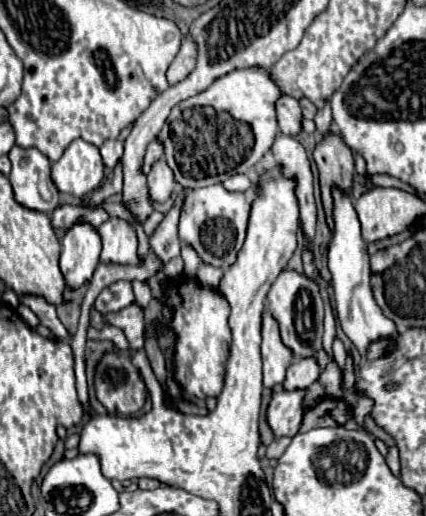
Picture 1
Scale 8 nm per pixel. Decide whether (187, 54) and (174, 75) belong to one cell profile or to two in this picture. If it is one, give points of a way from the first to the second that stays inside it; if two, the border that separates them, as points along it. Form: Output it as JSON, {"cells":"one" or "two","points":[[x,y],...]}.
{"cells":"one","points":[[180,64]]}

